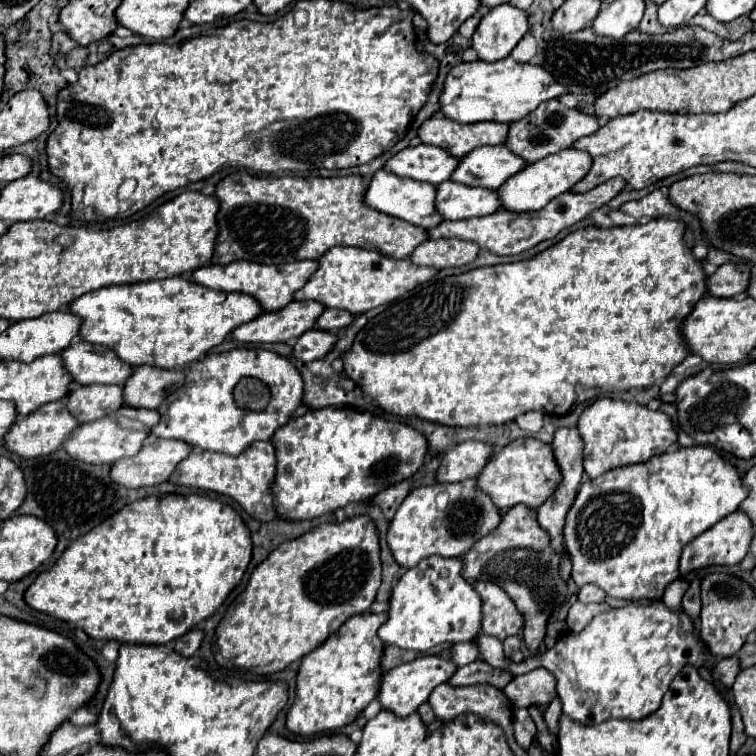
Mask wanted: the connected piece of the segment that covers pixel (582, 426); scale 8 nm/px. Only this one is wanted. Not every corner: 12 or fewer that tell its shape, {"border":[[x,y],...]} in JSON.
{"border":[[594,401],[578,419],[588,477],[676,443],[668,415]]}

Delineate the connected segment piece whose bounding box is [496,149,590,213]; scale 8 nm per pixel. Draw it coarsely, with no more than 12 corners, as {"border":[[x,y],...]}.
{"border":[[564,149],[526,165],[496,189],[500,207],[538,211],[590,169]]}

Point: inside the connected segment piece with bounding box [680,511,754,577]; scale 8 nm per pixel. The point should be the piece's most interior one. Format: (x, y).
(726, 543)

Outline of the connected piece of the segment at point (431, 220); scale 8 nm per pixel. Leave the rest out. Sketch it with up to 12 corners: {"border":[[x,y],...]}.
{"border":[[376,171],[364,203],[418,227],[442,221],[434,185]]}

